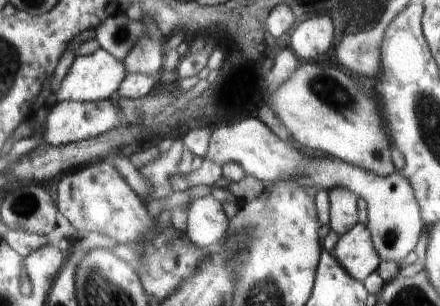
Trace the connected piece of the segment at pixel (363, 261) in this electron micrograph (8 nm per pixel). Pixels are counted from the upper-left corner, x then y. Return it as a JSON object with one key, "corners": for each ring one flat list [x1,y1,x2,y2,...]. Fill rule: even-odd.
{"corners":[[357,224,351,232,347,232,335,246,333,256,359,282,365,282,383,262,375,250,369,226,365,224]]}

